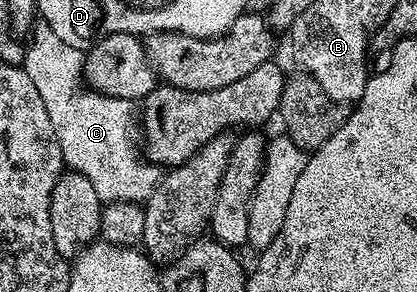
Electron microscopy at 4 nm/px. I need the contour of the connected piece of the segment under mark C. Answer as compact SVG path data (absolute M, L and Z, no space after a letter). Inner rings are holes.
M38 22L30 45L24 48L24 67L40 98L44 98L44 110L52 118L65 167L88 178L103 202L144 202L164 172L146 159L140 147L140 116L135 101L105 96L84 86L83 63L83 49L68 46L49 24Z

